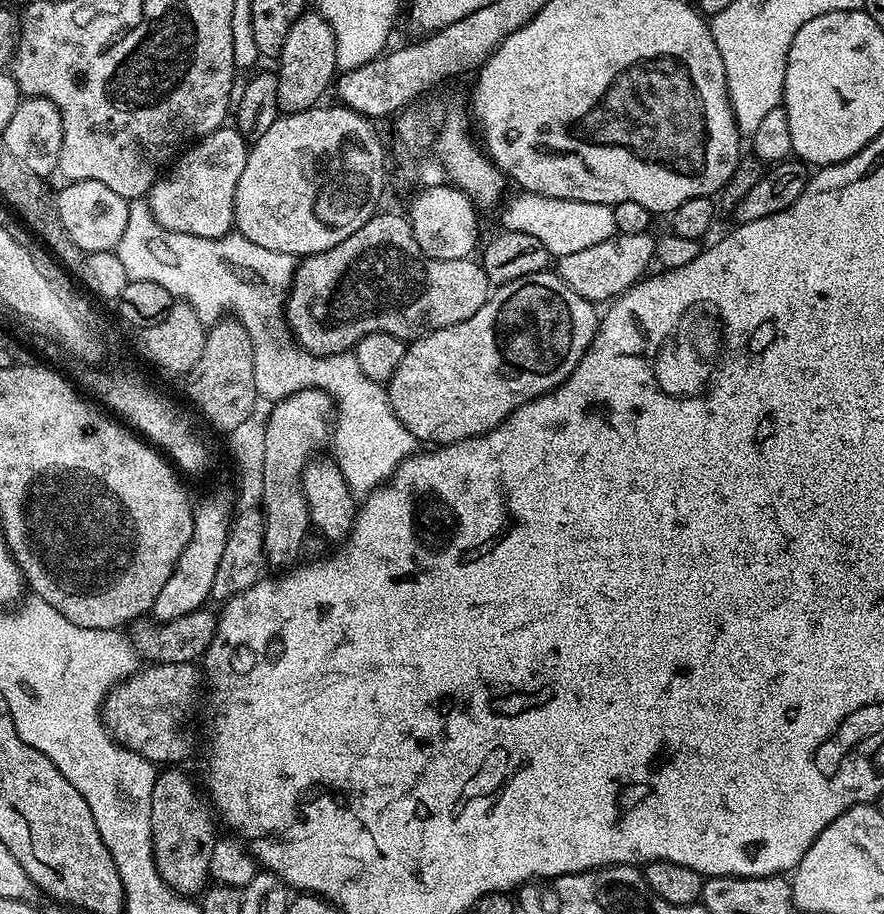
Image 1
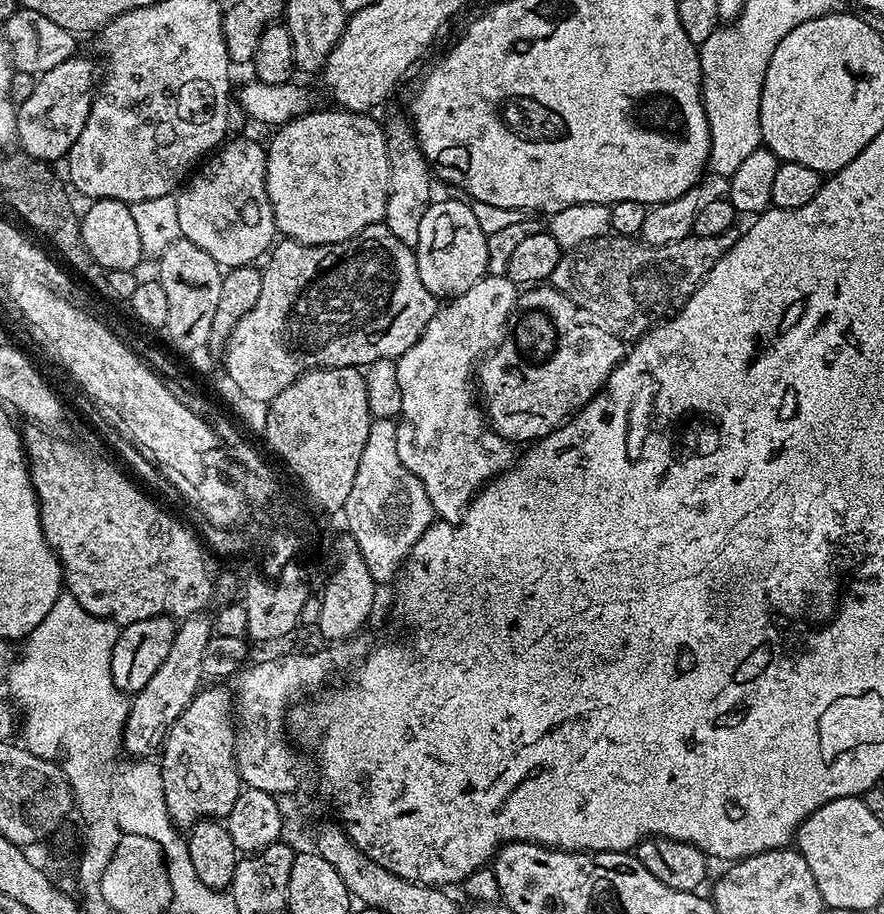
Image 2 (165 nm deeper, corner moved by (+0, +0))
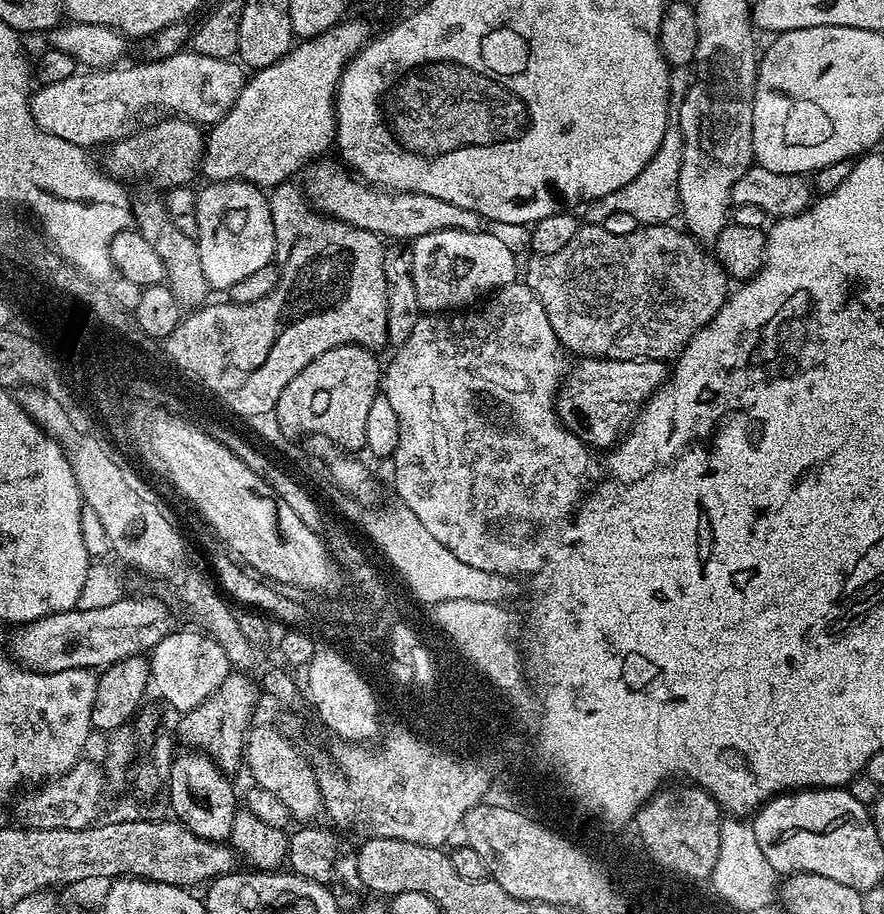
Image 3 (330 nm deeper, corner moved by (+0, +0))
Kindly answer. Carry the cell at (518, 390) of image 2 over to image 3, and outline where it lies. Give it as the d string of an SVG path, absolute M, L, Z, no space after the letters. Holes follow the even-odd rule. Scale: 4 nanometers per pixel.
M580 358L577 360L580 361L577 362L576 369L574 369L573 372L571 369L571 371L567 373L566 379L561 383L556 393L556 416L560 419L560 423L566 425L582 443L589 445L596 450L599 450L599 448L604 448L603 450L611 449L613 445L625 435L626 429L635 421L645 402L664 385L665 380L669 379L669 365L663 360L602 360L599 358Z

